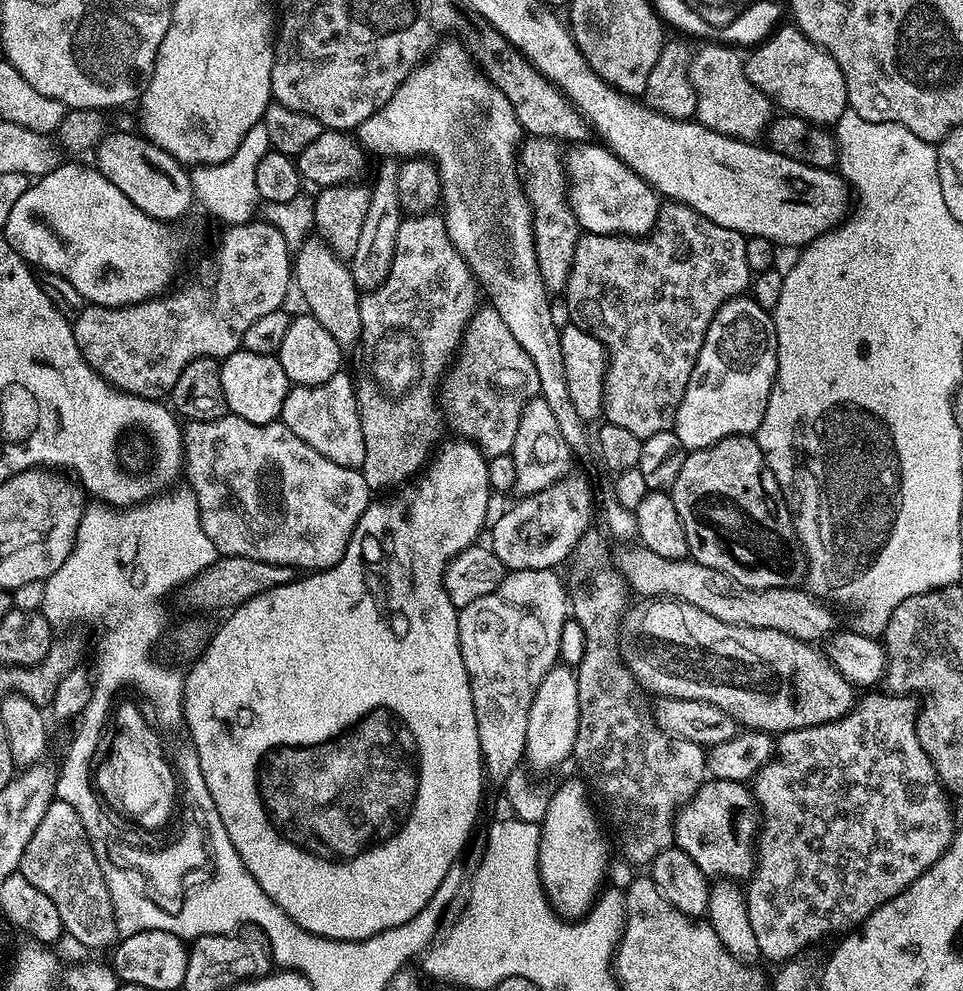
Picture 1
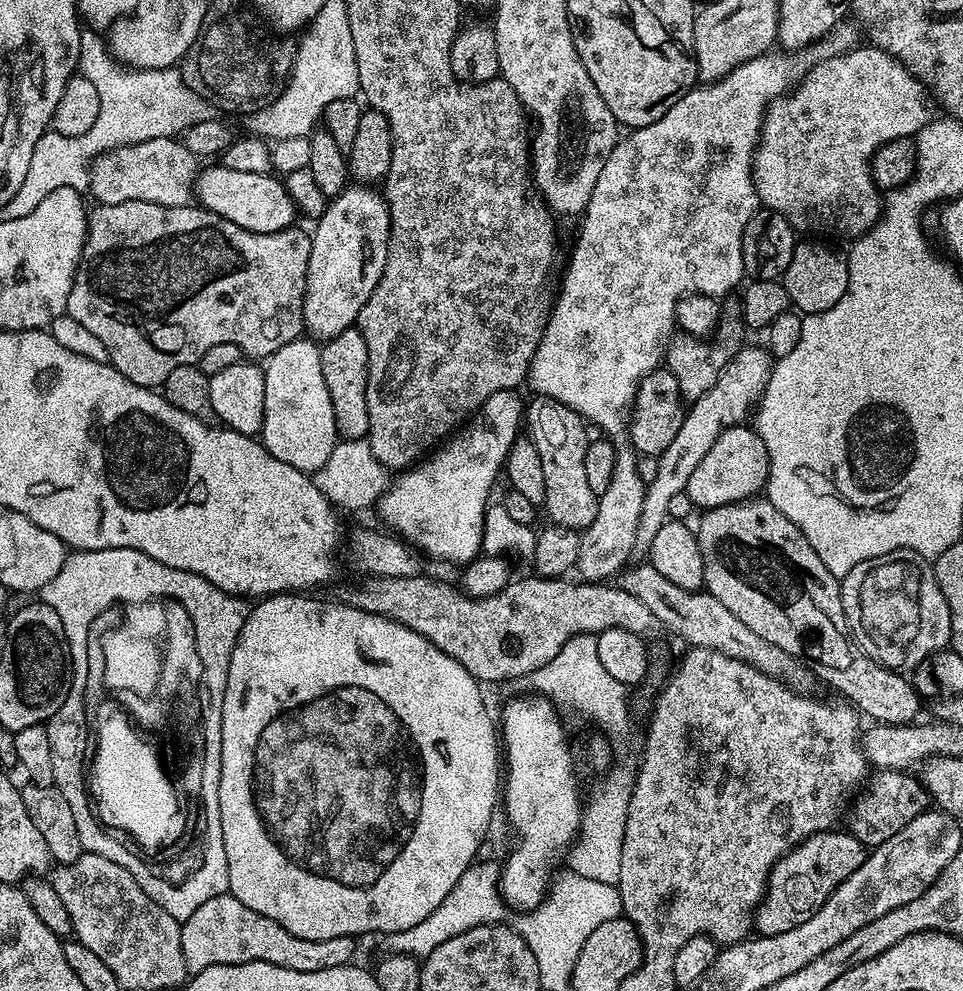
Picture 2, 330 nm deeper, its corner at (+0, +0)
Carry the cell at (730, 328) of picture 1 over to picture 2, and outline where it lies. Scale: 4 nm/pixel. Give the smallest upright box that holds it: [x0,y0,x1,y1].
[686,426,768,510]

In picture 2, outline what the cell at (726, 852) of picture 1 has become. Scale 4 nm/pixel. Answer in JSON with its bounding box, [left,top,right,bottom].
[754,831,866,936]

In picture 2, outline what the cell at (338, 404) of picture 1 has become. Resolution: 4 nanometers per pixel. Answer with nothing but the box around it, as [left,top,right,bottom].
[320,326,370,440]

